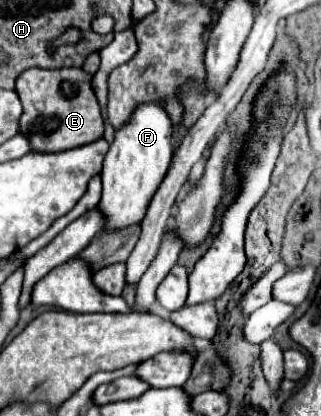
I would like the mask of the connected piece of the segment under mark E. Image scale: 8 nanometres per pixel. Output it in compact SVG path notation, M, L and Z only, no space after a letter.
M27 69L17 79L17 95L23 101L23 117L21 117L21 133L27 135L31 141L33 151L41 153L57 153L75 149L93 141L99 141L105 131L105 121L101 115L101 105L95 97L95 91L91 87L93 75L87 75L83 69Z

